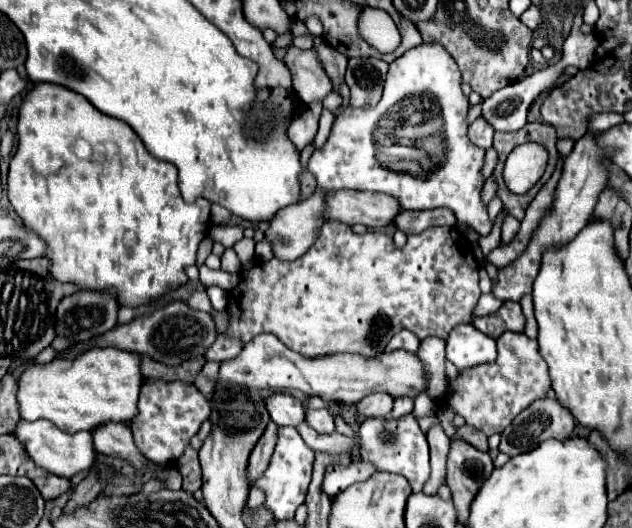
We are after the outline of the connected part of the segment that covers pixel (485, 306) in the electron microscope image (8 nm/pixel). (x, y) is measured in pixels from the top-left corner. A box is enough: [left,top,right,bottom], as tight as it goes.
[473,294,503,316]

